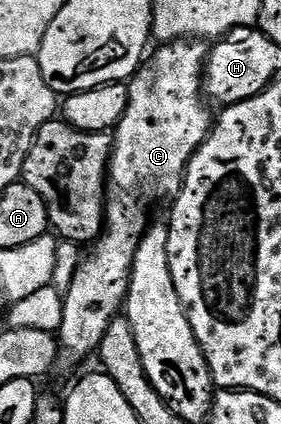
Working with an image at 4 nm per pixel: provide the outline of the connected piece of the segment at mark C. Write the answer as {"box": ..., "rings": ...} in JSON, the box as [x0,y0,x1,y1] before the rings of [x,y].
{"box":[59,39,214,359],"rings":[[[178,39],[174,43],[157,46],[150,58],[132,76],[128,83],[128,105],[122,121],[114,128],[112,157],[108,161],[108,177],[104,185],[104,230],[95,240],[96,256],[88,259],[72,275],[72,284],[64,298],[59,342],[76,359],[99,352],[100,342],[106,337],[110,325],[121,314],[128,298],[128,279],[132,276],[134,257],[144,232],[150,226],[148,214],[159,199],[175,200],[184,184],[188,162],[207,140],[214,126],[214,111],[204,90],[204,69],[208,62],[209,44],[194,39]]]}

